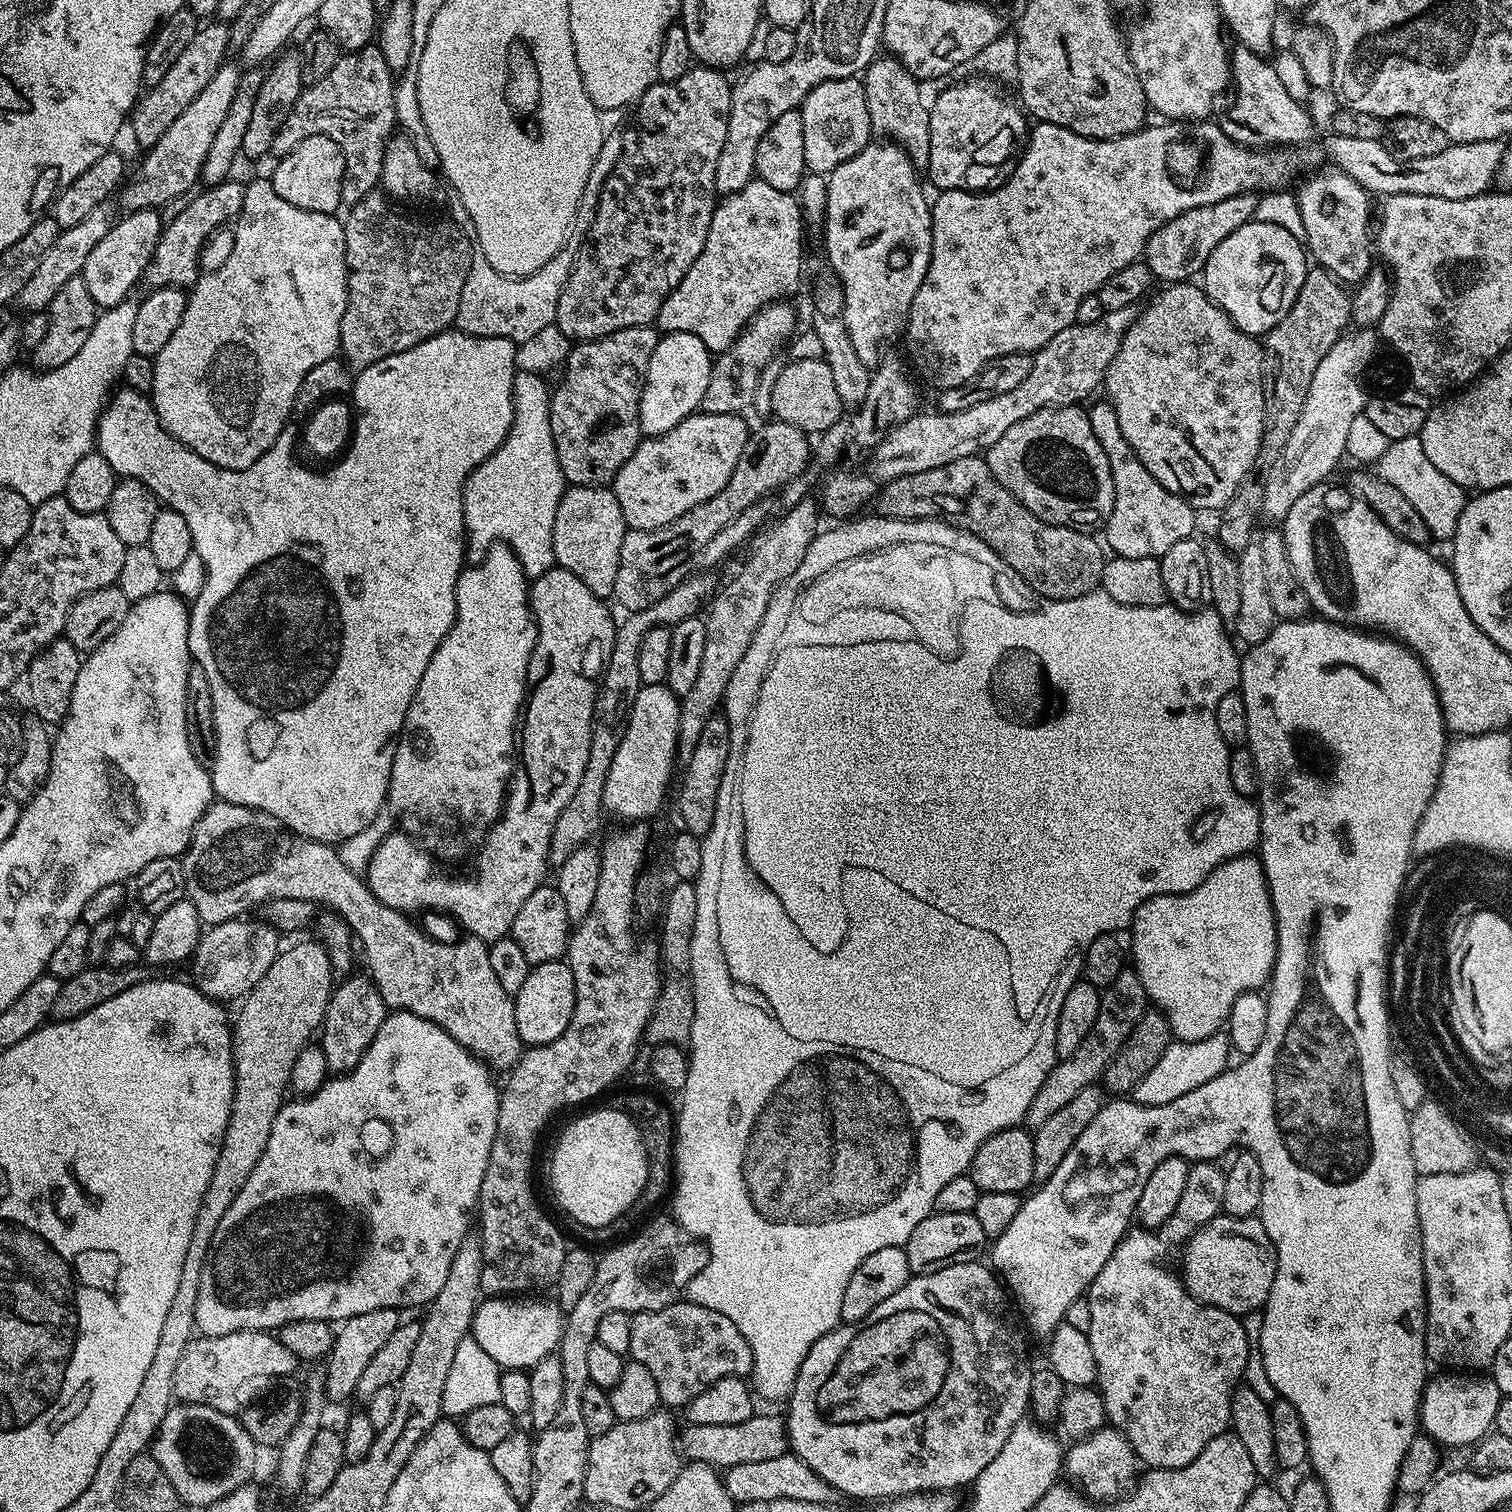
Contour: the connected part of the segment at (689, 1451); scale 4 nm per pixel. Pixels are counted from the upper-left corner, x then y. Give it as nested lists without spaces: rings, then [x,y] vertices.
[[[754,1414],[746,1422],[730,1426],[702,1426],[688,1424],[679,1433],[678,1451],[685,1461],[693,1464],[709,1464],[717,1470],[727,1470],[739,1464],[766,1462],[769,1458],[789,1455],[788,1426],[783,1415],[760,1416]]]

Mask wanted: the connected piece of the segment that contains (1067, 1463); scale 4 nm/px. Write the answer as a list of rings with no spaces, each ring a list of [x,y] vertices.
[[[1111,1426],[1100,1428],[1084,1440],[1075,1441],[1071,1447],[1072,1449],[1069,1452],[1067,1449],[1062,1456],[1063,1475],[1065,1477],[1068,1475],[1069,1481],[1077,1480],[1072,1482],[1075,1482],[1079,1491],[1093,1501],[1104,1502],[1109,1498],[1119,1498],[1136,1487],[1138,1473],[1142,1468],[1141,1461],[1127,1438],[1116,1428]]]

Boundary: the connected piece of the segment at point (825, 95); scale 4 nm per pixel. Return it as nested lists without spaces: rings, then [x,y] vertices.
[[[856,76],[827,80],[806,94],[798,111],[802,114],[802,138],[806,142],[804,167],[812,174],[833,172],[854,158],[873,139],[870,114],[866,110],[864,85]]]

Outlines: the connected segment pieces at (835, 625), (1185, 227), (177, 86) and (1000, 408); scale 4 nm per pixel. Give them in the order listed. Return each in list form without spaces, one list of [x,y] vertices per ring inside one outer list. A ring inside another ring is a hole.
[[[868,515],[837,523],[835,525],[837,528],[832,528],[829,532],[824,530],[817,534],[810,550],[806,550],[806,558],[802,558],[798,570],[794,570],[794,574],[784,580],[786,586],[781,586],[781,584],[777,586],[776,593],[770,598],[770,606],[766,606],[766,614],[758,626],[756,636],[764,636],[764,632],[770,630],[770,626],[766,626],[766,624],[770,622],[770,616],[774,614],[772,612],[774,598],[778,598],[778,594],[782,594],[784,590],[790,592],[788,594],[790,600],[786,600],[788,604],[786,604],[784,620],[774,620],[776,626],[772,626],[772,630],[770,630],[772,634],[768,634],[770,636],[768,652],[756,654],[756,666],[750,664],[750,666],[746,666],[746,670],[740,670],[740,688],[736,688],[736,694],[724,695],[722,714],[728,720],[730,754],[726,762],[724,776],[720,780],[718,802],[714,810],[714,826],[702,840],[703,856],[716,857],[716,880],[720,880],[718,892],[716,892],[716,882],[710,878],[704,880],[699,876],[694,881],[698,894],[698,918],[694,918],[694,934],[690,942],[692,984],[752,982],[750,986],[748,984],[740,984],[740,986],[746,986],[746,988],[758,992],[756,996],[762,996],[764,1016],[758,1016],[758,1018],[764,1020],[764,1024],[694,1024],[692,1027],[692,1030],[698,1030],[698,1032],[692,1032],[690,1051],[688,1052],[686,1086],[678,1096],[680,1112],[678,1108],[676,1143],[674,1145],[674,1184],[680,1189],[677,1190],[676,1197],[674,1197],[675,1192],[671,1197],[671,1200],[673,1199],[673,1214],[671,1213],[671,1215],[674,1217],[675,1223],[679,1224],[689,1237],[695,1238],[697,1241],[705,1240],[708,1243],[709,1253],[707,1252],[708,1257],[704,1269],[689,1282],[686,1289],[687,1299],[698,1306],[718,1310],[718,1314],[726,1314],[726,1318],[730,1318],[730,1322],[734,1322],[734,1326],[738,1326],[738,1330],[742,1330],[742,1338],[746,1338],[746,1342],[750,1342],[752,1351],[750,1384],[755,1395],[757,1397],[765,1396],[768,1400],[780,1400],[780,1402],[787,1401],[791,1396],[792,1387],[798,1378],[798,1370],[802,1366],[810,1346],[814,1346],[814,1342],[818,1342],[818,1338],[822,1338],[841,1323],[842,1294],[846,1294],[846,1282],[850,1282],[854,1270],[858,1270],[858,1266],[862,1266],[862,1262],[866,1262],[866,1258],[870,1258],[870,1254],[874,1254],[878,1250],[886,1250],[886,1246],[902,1246],[907,1242],[910,1234],[914,1234],[914,1226],[918,1226],[918,1222],[922,1222],[932,1215],[942,1186],[946,1186],[946,1182],[951,1182],[953,1178],[965,1175],[971,1169],[974,1154],[978,1150],[978,1146],[982,1146],[982,1142],[986,1142],[986,1138],[1004,1132],[1008,1128],[1024,1124],[1024,1115],[1026,1110],[1030,1110],[1030,1102],[1034,1102],[1034,1094],[1038,1094],[1038,1090],[1042,1090],[1042,1082],[1046,1082],[1046,1074],[1050,1074],[1050,1070],[1058,1059],[1056,1027],[1060,1009],[1054,1005],[1063,1000],[1066,990],[1070,990],[1070,986],[1074,986],[1077,980],[1081,979],[1086,950],[1090,950],[1090,942],[1094,942],[1094,938],[1099,936],[1119,933],[1119,928],[1127,929],[1131,925],[1138,906],[1142,906],[1142,902],[1155,896],[1177,896],[1183,892],[1194,890],[1222,862],[1233,860],[1235,856],[1251,853],[1260,842],[1260,809],[1255,799],[1238,794],[1238,790],[1234,790],[1234,782],[1230,782],[1230,758],[1228,757],[1230,745],[1222,738],[1222,734],[1218,734],[1218,722],[1216,721],[1218,702],[1222,702],[1222,698],[1226,698],[1226,694],[1237,691],[1240,687],[1242,656],[1239,651],[1236,653],[1229,629],[1222,622],[1222,618],[1218,618],[1218,614],[1211,606],[1201,608],[1199,612],[1183,612],[1181,608],[1177,608],[1171,602],[1153,608],[1122,606],[1122,602],[1114,602],[1114,598],[1110,598],[1110,594],[1106,594],[1102,590],[1087,592],[1085,596],[1069,600],[1047,600],[1045,596],[1039,596],[1028,585],[1023,585],[1022,590],[1012,586],[1009,580],[1011,577],[1008,575],[1002,558],[998,558],[996,552],[990,550],[990,546],[986,546],[986,542],[982,542],[974,534],[950,526],[945,520],[887,520],[884,516]],[[792,648],[858,648],[858,654],[856,654],[858,664],[848,664],[850,660],[842,660],[842,656],[848,654],[848,652],[842,654],[842,650],[804,652],[800,658],[802,662],[796,664],[798,666],[798,682],[788,682],[788,694],[782,694],[782,698],[772,698],[772,714],[768,714],[768,744],[752,744],[752,724],[756,724],[756,709],[759,708],[760,697],[764,693],[764,684],[767,684],[768,676],[772,676],[772,668],[775,668],[778,663],[779,656],[784,656],[784,652],[792,652]],[[738,754],[747,754],[744,769],[744,805],[742,806],[738,802],[738,784],[736,784]],[[744,826],[784,828],[784,832],[790,834],[788,840],[796,840],[796,832],[804,832],[804,858],[808,860],[808,864],[814,862],[816,858],[826,858],[828,854],[834,852],[834,848],[840,846],[840,884],[842,887],[836,888],[834,902],[836,904],[840,902],[836,910],[846,910],[848,902],[844,902],[844,900],[858,898],[856,894],[850,894],[848,888],[869,888],[872,891],[872,952],[874,953],[872,960],[856,960],[856,968],[844,968],[844,964],[840,964],[840,960],[824,960],[798,936],[796,928],[792,926],[792,918],[782,918],[780,907],[783,903],[776,896],[772,887],[772,884],[776,882],[776,876],[768,876],[768,884],[756,884],[756,882],[760,882],[760,874],[744,870],[744,856],[746,856]],[[824,830],[826,830],[826,838],[816,842],[818,832],[824,832]]]
[[[1244,192],[1234,198],[1226,198],[1222,202],[1214,202],[1210,206],[1198,206],[1194,210],[1186,210],[1165,224],[1151,236],[1144,247],[1142,257],[1153,277],[1160,282],[1188,282],[1199,277],[1204,271],[1210,254],[1214,254],[1214,246],[1226,238],[1226,234],[1234,234],[1238,226],[1249,224],[1256,215],[1255,192]]]
[[[208,24],[205,28],[203,25],[197,30],[190,44],[186,46],[186,50],[182,50],[182,54],[178,54],[170,70],[166,70],[162,80],[151,85],[137,99],[136,107],[130,113],[130,128],[132,124],[132,132],[136,135],[138,143],[151,146],[158,142],[158,138],[162,138],[162,134],[166,134],[170,122],[174,122],[174,118],[178,118],[178,114],[182,114],[182,110],[186,110],[186,106],[190,106],[190,102],[198,98],[206,82],[210,82],[210,78],[214,78],[220,65],[225,63],[224,51],[227,48],[228,28],[226,25]]]
[[[1135,307],[1105,312],[1098,322],[1074,323],[1062,330],[1062,334],[1054,334],[1054,338],[1050,338],[1050,342],[1032,356],[1030,374],[1026,374],[1014,390],[1006,390],[1006,394],[992,396],[986,402],[978,402],[978,406],[957,412],[933,410],[913,414],[904,423],[893,427],[871,449],[871,475],[877,481],[887,482],[906,474],[934,470],[934,466],[946,466],[946,462],[954,462],[958,458],[987,453],[988,448],[994,446],[994,442],[998,442],[1010,426],[1014,426],[1014,422],[1022,422],[1022,418],[1030,418],[1030,414],[1043,408],[1076,406],[1084,402],[1080,400],[1103,385],[1108,368],[1122,346],[1122,338],[1137,315]]]

